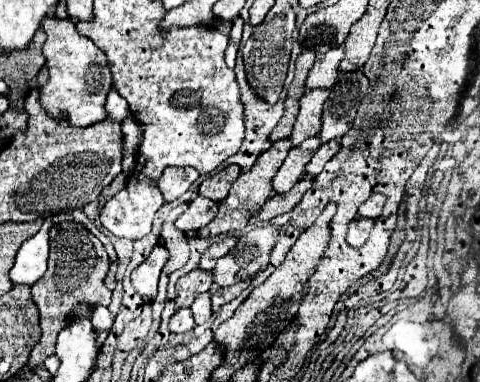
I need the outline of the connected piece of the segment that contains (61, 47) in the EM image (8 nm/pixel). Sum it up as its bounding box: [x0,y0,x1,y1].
[39,18,113,126]

